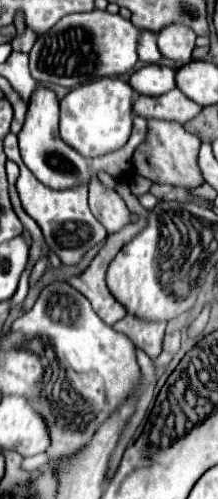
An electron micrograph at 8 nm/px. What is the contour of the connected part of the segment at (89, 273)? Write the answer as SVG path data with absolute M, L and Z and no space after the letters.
M114 177L115 181L115 189L117 193L123 198L125 201L129 211L133 213L133 215L137 215L137 221L135 223L131 223L129 227L125 227L125 229L121 229L119 233L113 233L113 235L107 235L107 241L105 241L105 245L101 247L101 251L93 257L93 261L89 263L89 267L83 271L83 273L79 273L79 275L75 275L75 277L69 277L69 279L65 279L71 287L75 287L79 293L83 293L89 301L91 301L91 305L93 305L93 309L95 309L95 313L107 323L107 325L113 325L113 323L117 323L119 319L123 319L125 317L125 307L119 303L119 301L115 301L115 297L111 295L111 291L107 289L107 285L105 285L105 273L107 273L107 267L109 267L109 263L111 263L111 259L121 251L121 247L125 245L125 243L129 243L129 239L133 239L135 235L139 235L141 231L143 231L143 227L145 227L145 221L147 221L147 217L149 217L149 211L144 209L141 205L139 205L138 199L132 194L129 183L127 181L121 181Z

